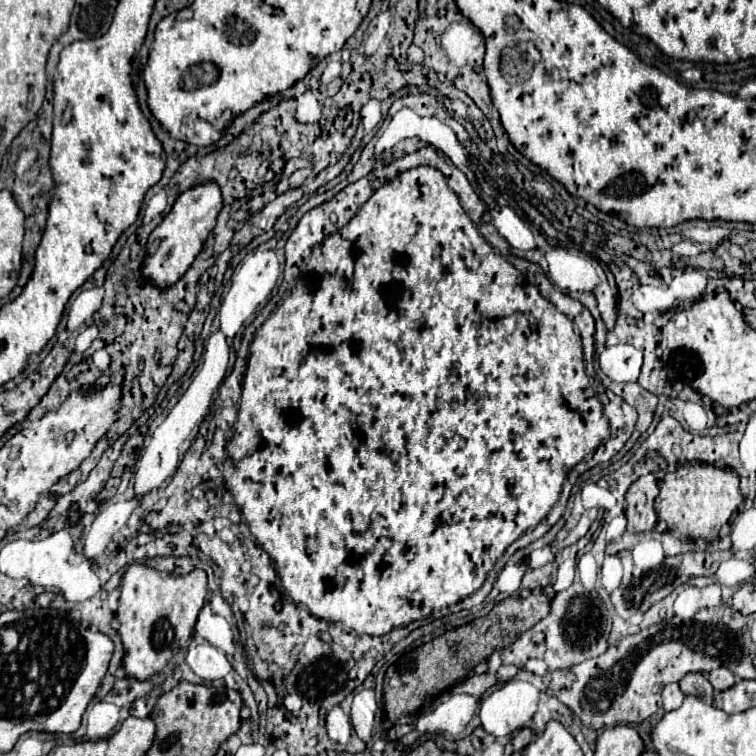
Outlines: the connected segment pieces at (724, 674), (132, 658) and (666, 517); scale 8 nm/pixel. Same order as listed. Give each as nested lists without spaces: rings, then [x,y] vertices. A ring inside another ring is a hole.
[[[719,667],[719,669],[715,669],[715,671],[709,673],[709,683],[713,685],[715,691],[725,691],[725,689],[729,689],[729,687],[735,685],[735,677],[733,677],[733,673],[729,669]]]
[[[131,565],[125,571],[117,619],[121,623],[119,637],[125,647],[123,667],[127,675],[145,681],[165,667],[165,663],[179,649],[177,637],[187,637],[193,633],[195,619],[205,603],[205,595],[207,575],[203,569],[195,569],[183,577],[171,577],[147,565]]]
[[[691,463],[679,467],[675,473],[667,473],[659,485],[661,493],[655,499],[655,511],[659,519],[665,521],[669,529],[689,535],[693,541],[705,539],[707,543],[711,543],[713,539],[717,539],[719,529],[727,525],[727,521],[743,501],[743,495],[739,491],[739,475],[731,469],[719,469],[715,465]]]

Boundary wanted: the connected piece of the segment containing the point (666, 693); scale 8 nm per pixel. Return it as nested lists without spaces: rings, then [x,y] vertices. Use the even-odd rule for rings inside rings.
[[[669,683],[667,687],[663,687],[663,707],[665,707],[665,711],[677,709],[683,703],[683,699],[685,699],[685,695],[681,693],[677,683]]]

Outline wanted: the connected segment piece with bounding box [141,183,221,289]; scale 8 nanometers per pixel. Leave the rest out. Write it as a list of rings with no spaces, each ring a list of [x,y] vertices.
[[[203,183],[199,187],[185,191],[175,201],[169,215],[165,215],[165,219],[153,229],[153,233],[147,239],[147,255],[141,267],[143,283],[151,283],[159,289],[173,287],[187,273],[187,269],[199,255],[203,241],[215,227],[219,211],[221,211],[221,191],[217,183]]]

